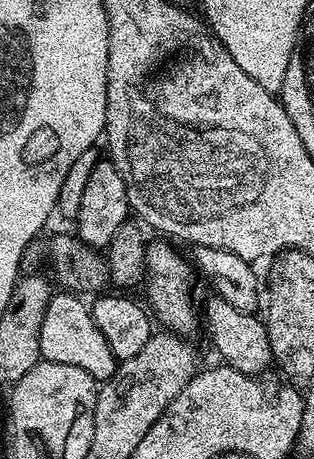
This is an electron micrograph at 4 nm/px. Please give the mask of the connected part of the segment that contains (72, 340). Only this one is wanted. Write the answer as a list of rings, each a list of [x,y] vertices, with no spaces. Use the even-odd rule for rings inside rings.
[[[76,293],[53,294],[50,305],[46,305],[46,317],[42,317],[40,357],[50,363],[78,365],[78,369],[86,369],[92,379],[103,381],[116,372],[118,361],[110,345],[106,345],[106,337],[102,337],[98,325],[94,325],[91,306],[80,299],[83,298]]]

